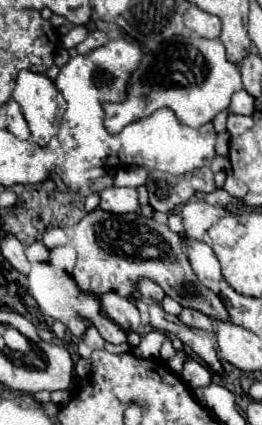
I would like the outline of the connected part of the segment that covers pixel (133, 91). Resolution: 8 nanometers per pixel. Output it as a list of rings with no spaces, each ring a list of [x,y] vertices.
[[[173,37],[161,49],[143,53],[139,67],[131,73],[127,83],[127,97],[121,103],[105,103],[105,129],[117,135],[133,121],[149,117],[157,109],[171,109],[187,127],[201,127],[209,123],[219,111],[229,107],[235,91],[241,91],[239,67],[229,63],[225,47],[219,39]]]

